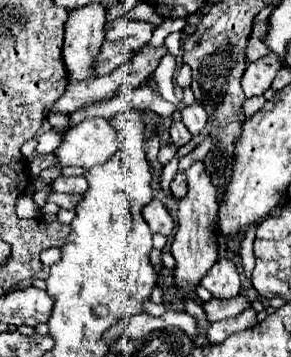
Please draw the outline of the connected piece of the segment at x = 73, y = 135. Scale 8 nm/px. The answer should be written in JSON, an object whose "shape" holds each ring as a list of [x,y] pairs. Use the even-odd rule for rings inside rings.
{"shape":[[[85,118],[65,134],[61,146],[55,150],[55,166],[79,166],[89,170],[107,162],[117,148],[117,132],[105,118]]]}

